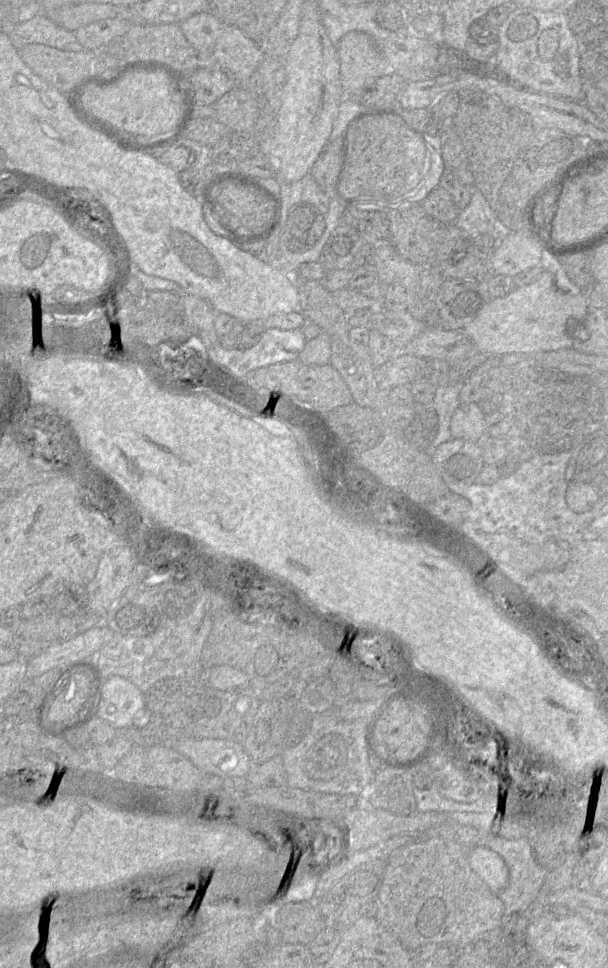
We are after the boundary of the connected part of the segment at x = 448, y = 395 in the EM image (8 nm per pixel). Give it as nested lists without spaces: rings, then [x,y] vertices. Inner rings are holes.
[[[454,383],[437,385],[432,405],[438,415],[438,432],[427,451],[425,451],[430,457],[440,444],[452,438],[450,421],[460,405],[460,385]]]

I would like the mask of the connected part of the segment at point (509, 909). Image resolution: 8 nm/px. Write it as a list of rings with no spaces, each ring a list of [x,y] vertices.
[[[486,834],[480,839],[480,845],[491,849],[502,857],[509,870],[508,886],[498,894],[506,909],[506,916],[512,913],[524,912],[539,898],[546,877],[547,870],[541,867],[534,858],[534,853],[527,838],[509,840],[494,834]]]

